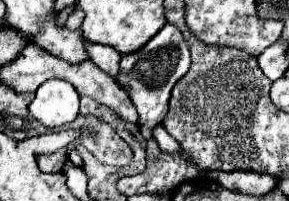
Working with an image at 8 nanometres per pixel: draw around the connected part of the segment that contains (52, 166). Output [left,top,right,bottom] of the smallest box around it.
[41,152,67,172]

